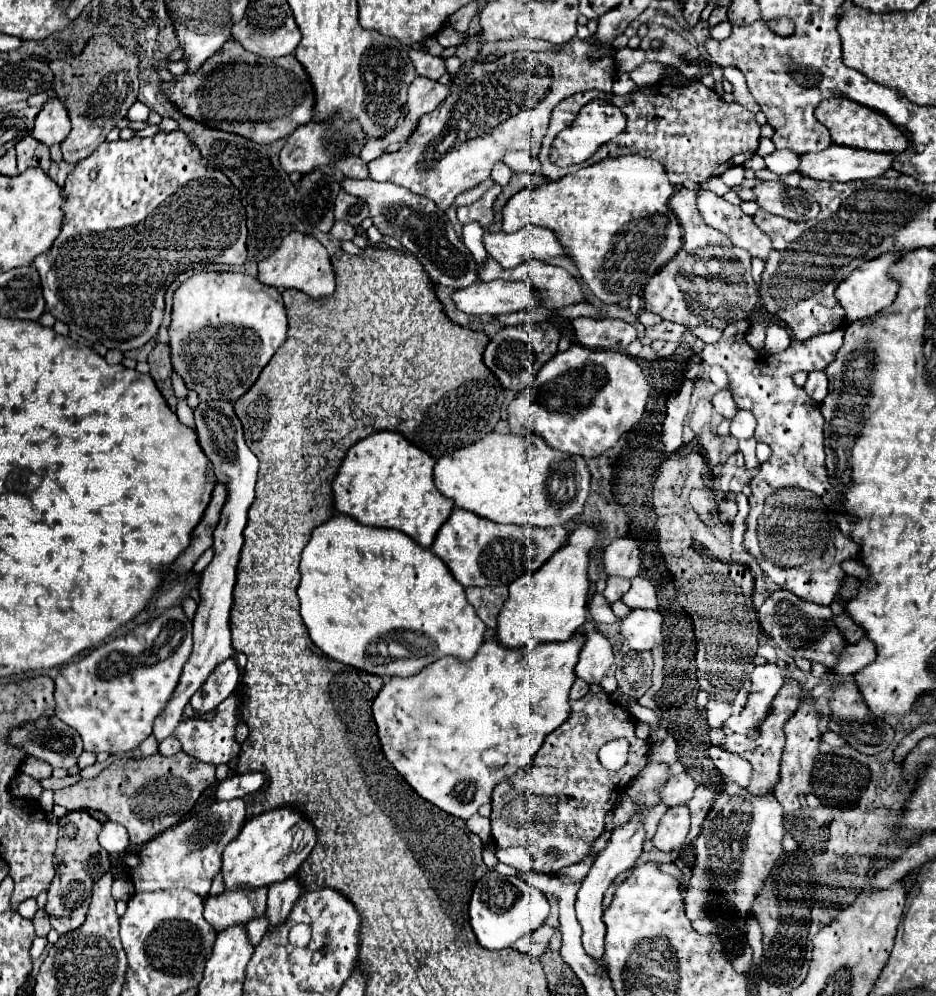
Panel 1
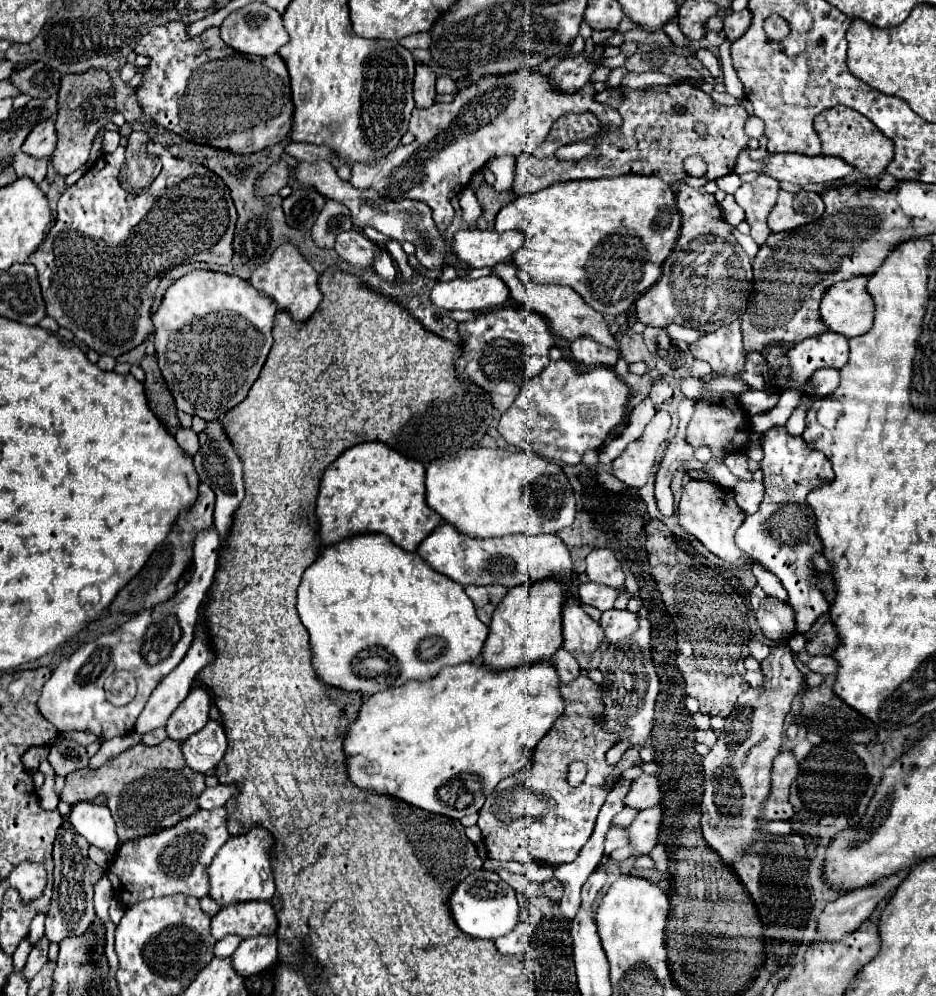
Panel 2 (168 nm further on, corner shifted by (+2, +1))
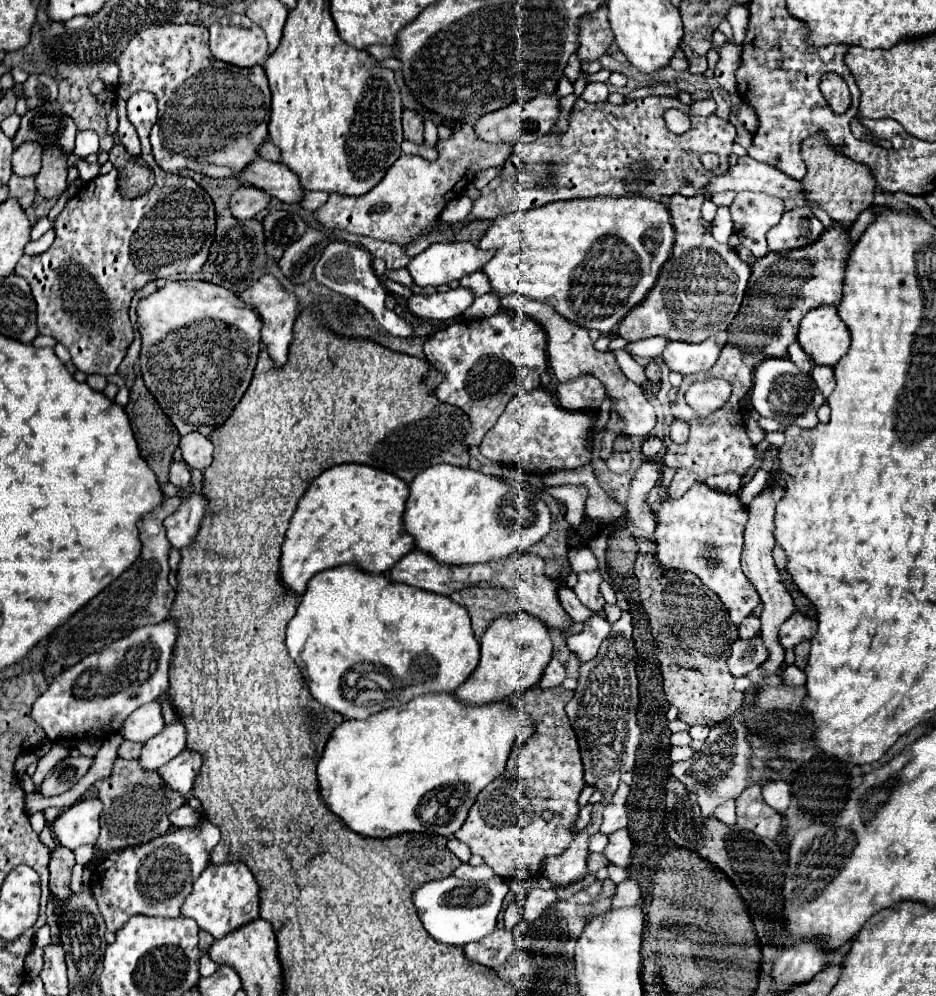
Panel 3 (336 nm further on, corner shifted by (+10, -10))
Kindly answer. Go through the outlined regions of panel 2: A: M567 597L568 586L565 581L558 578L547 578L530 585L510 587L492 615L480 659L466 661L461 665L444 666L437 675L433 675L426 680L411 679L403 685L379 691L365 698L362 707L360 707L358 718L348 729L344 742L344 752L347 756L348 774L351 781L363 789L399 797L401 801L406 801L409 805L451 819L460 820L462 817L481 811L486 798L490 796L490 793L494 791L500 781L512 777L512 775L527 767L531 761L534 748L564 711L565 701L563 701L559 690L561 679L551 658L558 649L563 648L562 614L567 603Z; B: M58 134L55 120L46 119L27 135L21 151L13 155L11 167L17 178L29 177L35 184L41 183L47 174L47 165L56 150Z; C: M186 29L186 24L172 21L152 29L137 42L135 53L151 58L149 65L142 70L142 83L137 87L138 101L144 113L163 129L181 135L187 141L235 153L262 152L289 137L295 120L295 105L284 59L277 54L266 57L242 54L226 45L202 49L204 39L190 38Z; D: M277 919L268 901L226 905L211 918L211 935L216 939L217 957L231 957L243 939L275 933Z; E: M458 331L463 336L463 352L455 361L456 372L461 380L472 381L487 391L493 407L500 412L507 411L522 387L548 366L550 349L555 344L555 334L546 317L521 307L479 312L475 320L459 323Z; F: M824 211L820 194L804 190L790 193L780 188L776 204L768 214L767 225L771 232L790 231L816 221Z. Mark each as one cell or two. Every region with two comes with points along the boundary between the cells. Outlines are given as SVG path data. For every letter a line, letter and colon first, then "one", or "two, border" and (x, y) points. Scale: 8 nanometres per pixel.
A: two, border (480, 659), (487, 666), (496, 669), (524, 665), (544, 658), (550, 659)
B: two, border (21, 151), (33, 156), (49, 158)
C: one
D: two, border (242, 939), (238, 935), (231, 933), (217, 941)
E: one
F: one

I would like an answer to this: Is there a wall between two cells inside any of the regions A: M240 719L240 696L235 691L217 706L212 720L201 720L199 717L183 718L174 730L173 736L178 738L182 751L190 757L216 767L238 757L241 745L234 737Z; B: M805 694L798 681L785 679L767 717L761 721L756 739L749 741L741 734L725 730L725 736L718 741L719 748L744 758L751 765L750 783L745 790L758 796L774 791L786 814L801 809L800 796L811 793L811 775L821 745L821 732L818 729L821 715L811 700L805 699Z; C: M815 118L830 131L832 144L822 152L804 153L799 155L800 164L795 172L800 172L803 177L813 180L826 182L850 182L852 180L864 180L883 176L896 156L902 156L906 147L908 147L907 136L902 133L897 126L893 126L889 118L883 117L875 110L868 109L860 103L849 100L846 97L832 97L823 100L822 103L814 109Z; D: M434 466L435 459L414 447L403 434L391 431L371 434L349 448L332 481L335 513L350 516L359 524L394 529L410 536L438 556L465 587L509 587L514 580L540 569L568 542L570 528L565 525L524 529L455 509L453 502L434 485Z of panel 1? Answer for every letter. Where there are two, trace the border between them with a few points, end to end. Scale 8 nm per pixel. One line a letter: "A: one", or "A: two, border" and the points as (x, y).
A: one
B: two, border (805, 699), (798, 705), (783, 727), (785, 738), (779, 761), (779, 778), (773, 790)
C: two, border (833, 143), (869, 151), (889, 152), (895, 156)
D: two, border (454, 509), (437, 530), (433, 542), (429, 546), (430, 548)

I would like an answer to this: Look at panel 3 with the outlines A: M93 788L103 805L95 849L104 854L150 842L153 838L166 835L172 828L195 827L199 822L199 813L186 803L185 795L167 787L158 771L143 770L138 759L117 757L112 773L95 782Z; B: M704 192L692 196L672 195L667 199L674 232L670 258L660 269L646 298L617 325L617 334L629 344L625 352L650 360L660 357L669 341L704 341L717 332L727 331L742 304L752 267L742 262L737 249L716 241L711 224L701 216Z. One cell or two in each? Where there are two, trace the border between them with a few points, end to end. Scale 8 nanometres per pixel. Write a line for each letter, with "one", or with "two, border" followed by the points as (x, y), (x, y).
A: two, border (185, 803), (176, 807), (167, 816), (168, 823), (172, 827)
B: two, border (669, 340), (657, 335), (629, 343)

